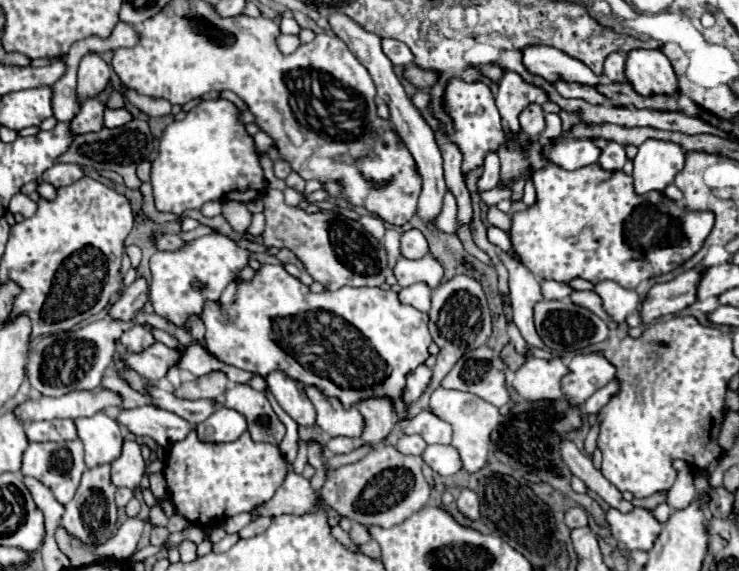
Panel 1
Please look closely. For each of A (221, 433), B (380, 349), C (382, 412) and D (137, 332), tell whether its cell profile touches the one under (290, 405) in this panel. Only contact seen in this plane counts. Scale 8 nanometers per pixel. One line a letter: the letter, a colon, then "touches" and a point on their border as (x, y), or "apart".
A: apart
B: touches (287, 375)
C: apart
D: apart

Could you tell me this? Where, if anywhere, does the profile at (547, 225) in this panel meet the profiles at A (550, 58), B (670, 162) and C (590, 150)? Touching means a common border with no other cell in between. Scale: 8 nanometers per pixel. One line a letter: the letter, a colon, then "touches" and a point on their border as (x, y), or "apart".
A: apart
B: touches (646, 191)
C: touches (568, 169)

